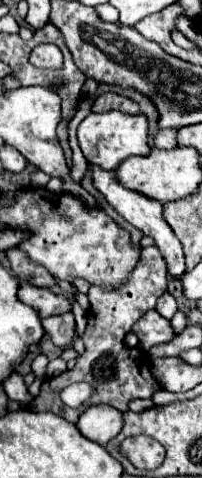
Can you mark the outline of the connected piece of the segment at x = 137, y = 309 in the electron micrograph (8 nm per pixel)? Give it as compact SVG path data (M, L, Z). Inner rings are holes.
M156 245L152 247L144 247L140 253L140 261L136 265L136 269L132 271L132 275L128 277L128 281L114 289L114 291L106 291L102 287L92 285L88 291L88 299L90 299L90 311L88 311L88 323L86 323L86 331L82 333L82 341L86 345L86 351L76 359L76 367L70 371L60 373L58 377L50 377L42 383L40 389L40 397L32 401L32 409L34 411L52 411L52 413L60 413L66 421L76 423L76 419L82 415L84 409L88 409L90 405L98 405L98 403L108 403L112 407L118 407L120 411L128 411L128 403L132 399L150 399L154 391L160 389L160 383L156 381L156 377L150 373L150 367L144 363L144 353L132 347L126 347L124 337L132 329L132 326L148 309L154 309L156 299L166 291L168 287L168 267L164 263L164 257L160 255L160 249L156 249ZM76 381L88 381L96 387L96 393L78 409L66 407L58 393L76 383Z

